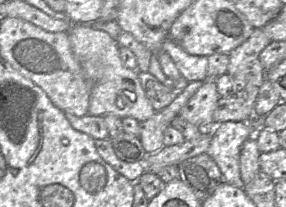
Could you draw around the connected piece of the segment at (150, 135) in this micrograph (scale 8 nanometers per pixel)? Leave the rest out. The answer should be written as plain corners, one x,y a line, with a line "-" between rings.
193,81
177,95
169,106
155,114
140,124
139,139
147,154
158,152
164,147
163,137
165,129
171,125
172,120
179,115
181,109
187,104
189,99
202,86
203,81

